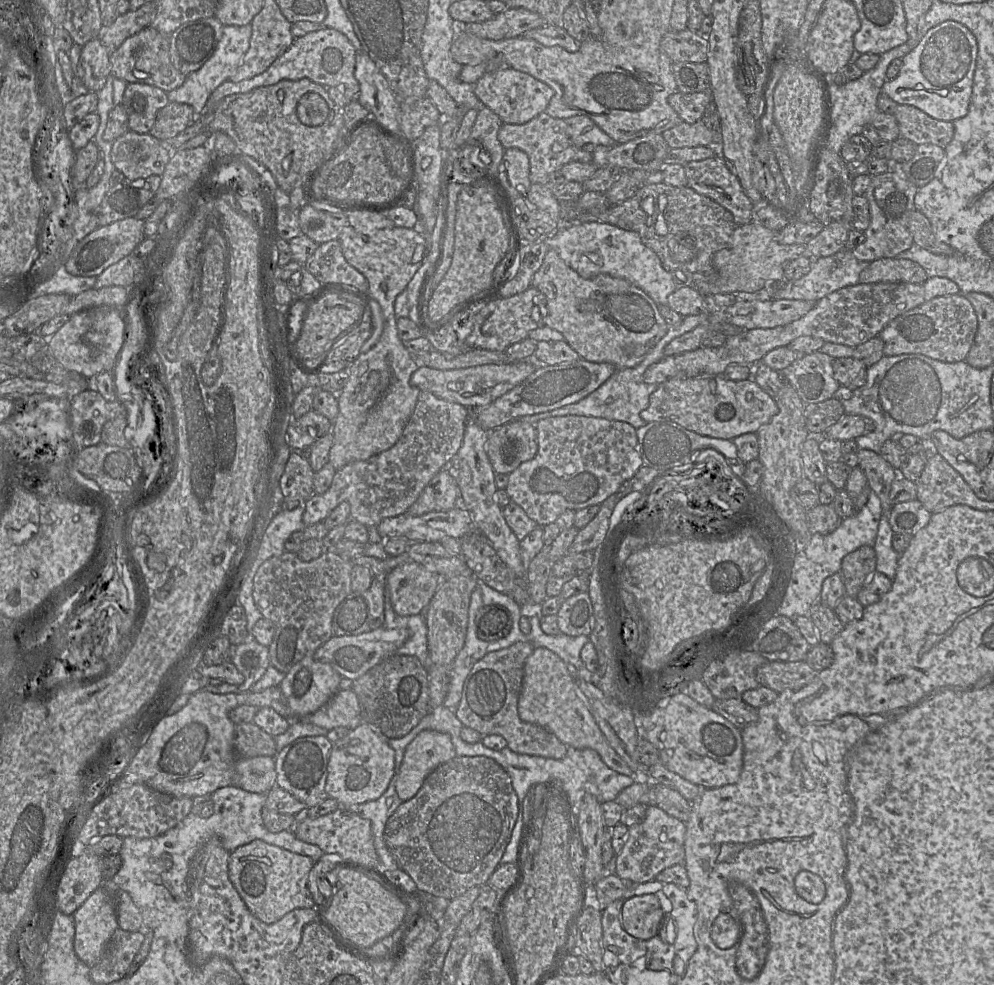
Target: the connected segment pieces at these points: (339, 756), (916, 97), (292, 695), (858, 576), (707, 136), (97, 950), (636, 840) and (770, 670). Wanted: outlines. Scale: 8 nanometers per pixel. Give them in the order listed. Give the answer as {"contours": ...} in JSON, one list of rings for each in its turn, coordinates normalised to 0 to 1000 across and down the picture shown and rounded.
{"contours":[[[[363,733],[347,748],[335,754],[331,766],[327,803],[343,818],[378,812],[388,803],[397,779],[397,762],[389,748],[378,739]]],[[[950,21],[935,29],[924,46],[906,59],[908,66],[903,77],[888,85],[887,94],[903,106],[921,108],[943,122],[960,124],[975,113],[983,56],[984,45],[978,32],[965,22]]],[[[309,666],[287,684],[281,697],[294,724],[299,728],[305,728],[327,716],[342,699],[344,689],[345,687],[331,674],[320,672],[315,666]]],[[[870,553],[852,562],[846,574],[851,604],[860,606],[881,580],[879,554]]],[[[703,122],[697,126],[685,124],[666,136],[674,150],[711,148],[716,144],[726,144],[724,132],[714,132]]],[[[100,901],[73,931],[75,968],[82,977],[93,982],[102,975],[112,950],[120,942],[116,916],[105,902]]],[[[658,816],[650,818],[646,835],[633,840],[630,856],[621,869],[620,888],[626,893],[649,896],[660,892],[670,881],[687,876],[690,839],[683,831],[671,826]]],[[[810,670],[801,672],[773,671],[762,678],[765,695],[786,704],[789,701],[803,701],[819,690],[821,681]]]]}

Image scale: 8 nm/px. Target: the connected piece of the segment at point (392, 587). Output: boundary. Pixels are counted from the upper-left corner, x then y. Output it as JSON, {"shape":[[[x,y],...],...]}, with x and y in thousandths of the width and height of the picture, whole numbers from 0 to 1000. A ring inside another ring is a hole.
{"shape":[[[419,571],[399,575],[387,588],[395,619],[402,625],[427,624],[447,589]]]}

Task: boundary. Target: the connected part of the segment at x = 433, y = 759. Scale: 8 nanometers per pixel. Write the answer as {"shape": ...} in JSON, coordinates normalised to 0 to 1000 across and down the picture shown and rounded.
{"shape":[[[438,741],[423,743],[409,757],[398,803],[404,813],[416,809],[430,788],[460,768],[453,746]]]}

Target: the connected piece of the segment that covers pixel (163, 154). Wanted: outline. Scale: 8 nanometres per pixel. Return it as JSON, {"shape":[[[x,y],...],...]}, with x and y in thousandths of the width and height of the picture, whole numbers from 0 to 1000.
{"shape":[[[129,133],[113,144],[112,162],[128,183],[163,178],[173,153],[151,136]]]}

